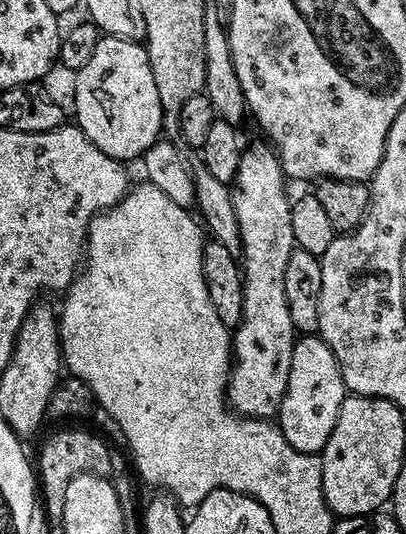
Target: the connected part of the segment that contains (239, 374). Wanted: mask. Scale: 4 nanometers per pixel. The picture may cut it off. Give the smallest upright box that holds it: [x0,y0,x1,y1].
[227,142,295,420]

